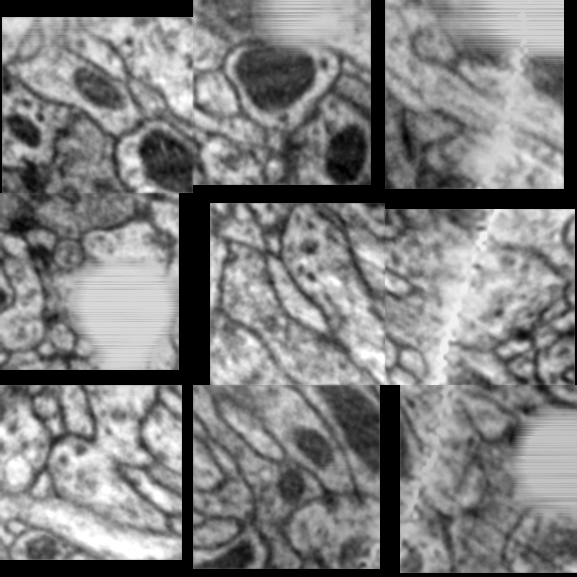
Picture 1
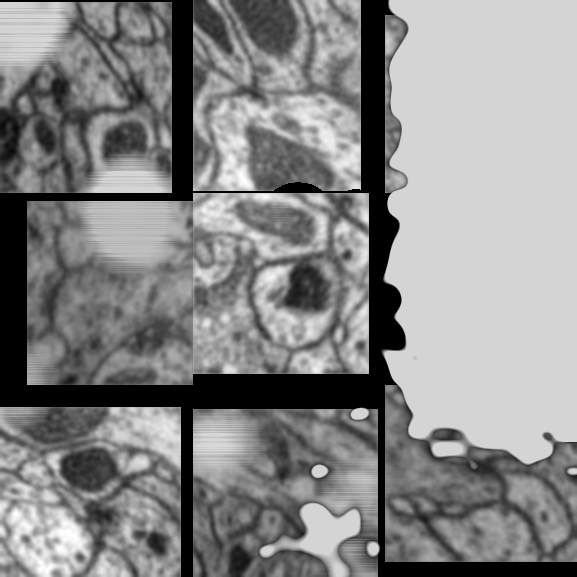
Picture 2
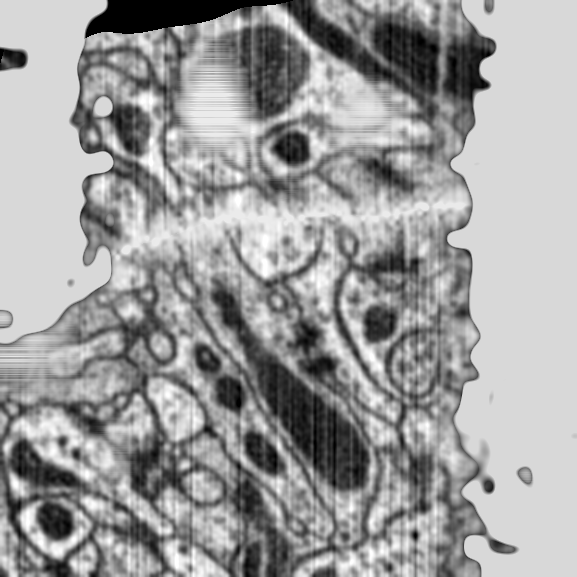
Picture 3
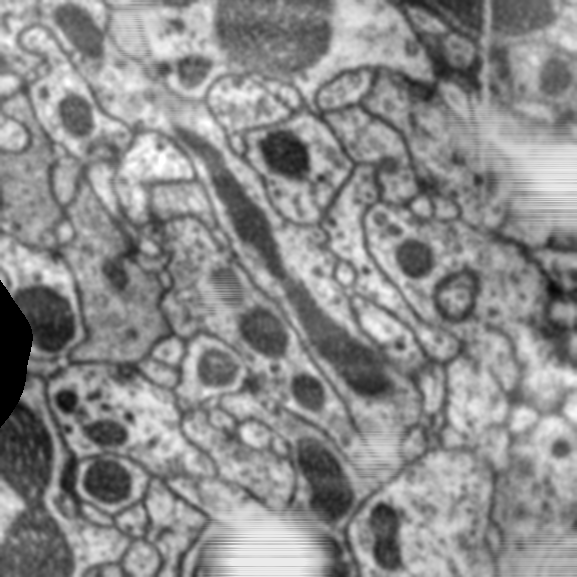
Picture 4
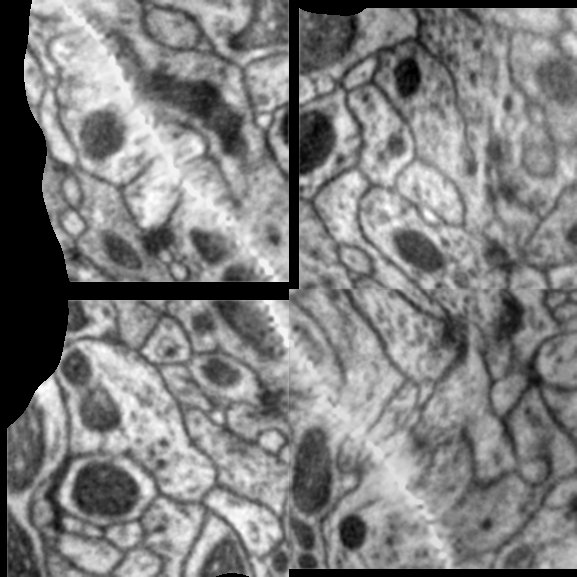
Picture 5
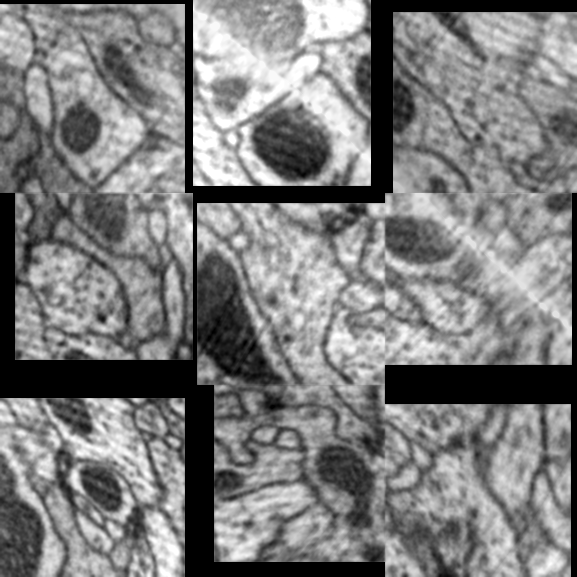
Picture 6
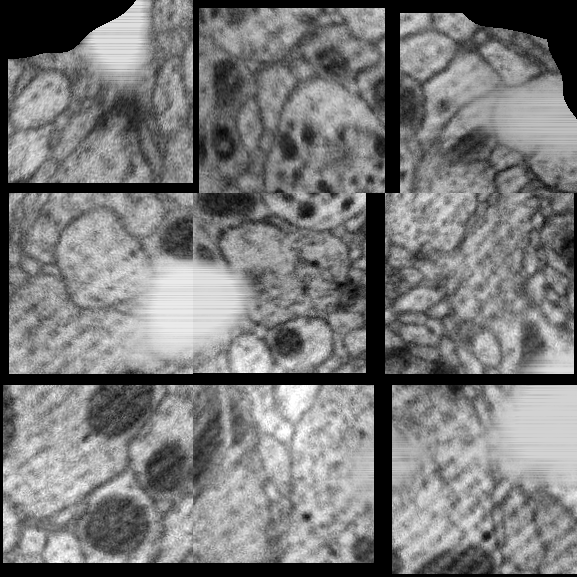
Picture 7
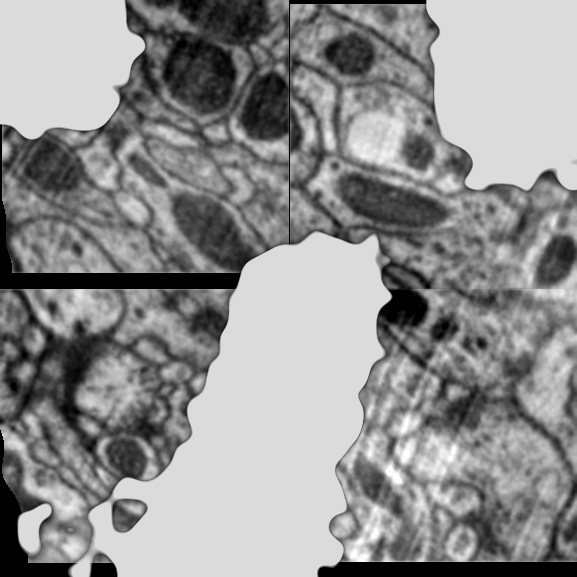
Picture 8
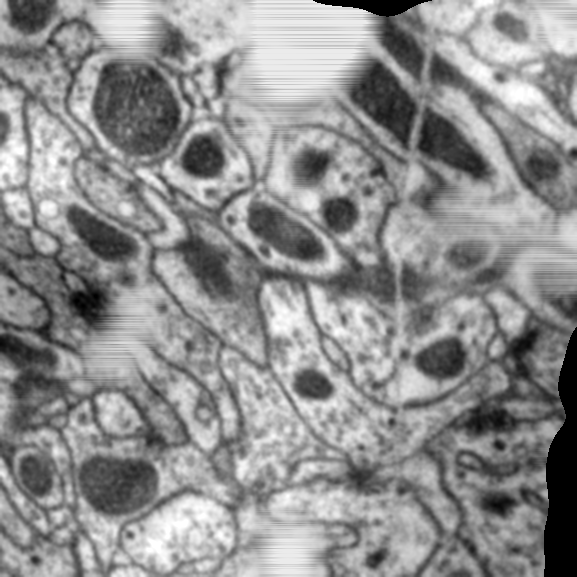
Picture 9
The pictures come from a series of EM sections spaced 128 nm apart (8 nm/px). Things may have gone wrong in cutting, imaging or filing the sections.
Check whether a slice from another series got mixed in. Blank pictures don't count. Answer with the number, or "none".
7

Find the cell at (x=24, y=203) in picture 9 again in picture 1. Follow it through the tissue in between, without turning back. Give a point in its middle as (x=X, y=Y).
(x=168, y=176)

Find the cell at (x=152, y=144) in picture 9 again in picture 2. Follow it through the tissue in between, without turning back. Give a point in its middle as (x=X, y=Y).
(x=6, y=484)

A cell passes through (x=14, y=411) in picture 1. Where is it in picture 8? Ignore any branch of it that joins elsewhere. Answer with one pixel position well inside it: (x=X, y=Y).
(x=127, y=456)

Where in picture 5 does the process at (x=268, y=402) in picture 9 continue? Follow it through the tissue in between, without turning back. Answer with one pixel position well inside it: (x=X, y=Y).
(x=399, y=408)

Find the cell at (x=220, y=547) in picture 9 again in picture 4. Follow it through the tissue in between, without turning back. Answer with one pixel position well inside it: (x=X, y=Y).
(x=228, y=505)

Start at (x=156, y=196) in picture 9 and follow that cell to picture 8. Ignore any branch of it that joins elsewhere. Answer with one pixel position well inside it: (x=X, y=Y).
(x=243, y=190)

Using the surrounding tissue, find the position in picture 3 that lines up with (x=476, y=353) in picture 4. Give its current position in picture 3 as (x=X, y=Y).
(x=433, y=421)

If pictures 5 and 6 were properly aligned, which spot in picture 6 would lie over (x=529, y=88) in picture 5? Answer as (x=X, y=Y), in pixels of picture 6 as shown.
(x=538, y=121)

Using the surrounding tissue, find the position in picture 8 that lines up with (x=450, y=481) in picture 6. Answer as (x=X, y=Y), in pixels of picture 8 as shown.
(x=483, y=404)

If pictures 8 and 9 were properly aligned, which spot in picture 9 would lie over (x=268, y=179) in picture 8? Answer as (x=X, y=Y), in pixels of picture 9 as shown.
(x=191, y=221)

